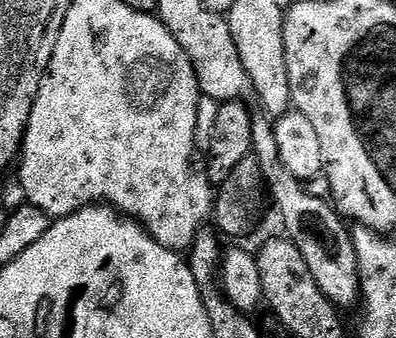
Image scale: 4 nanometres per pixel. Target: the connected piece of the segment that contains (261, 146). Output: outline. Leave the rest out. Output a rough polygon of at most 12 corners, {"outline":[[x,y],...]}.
{"outline":[[271,117],[258,161],[285,235],[339,309],[360,300],[351,229],[280,162]]}

